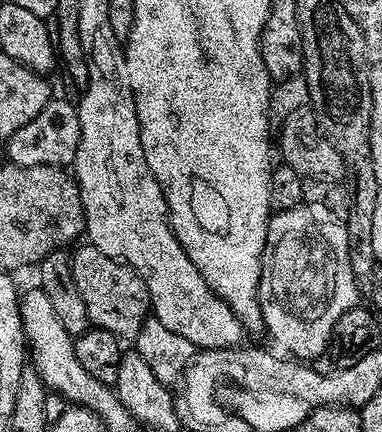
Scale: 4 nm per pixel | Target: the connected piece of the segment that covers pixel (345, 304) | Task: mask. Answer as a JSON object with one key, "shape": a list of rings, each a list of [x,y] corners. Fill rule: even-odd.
{"shape":[[[308,205],[277,211],[270,218],[257,296],[263,313],[264,330],[269,330],[270,337],[282,347],[282,352],[297,361],[318,359],[327,349],[335,321],[339,321],[347,309],[358,306],[357,291],[359,295],[359,280],[353,272],[345,224],[340,218],[327,209]]]}

